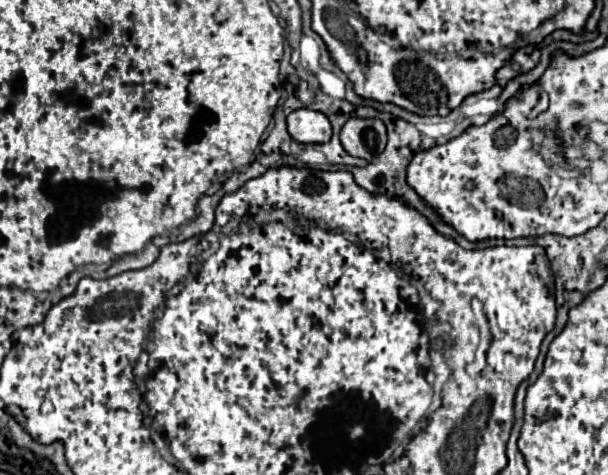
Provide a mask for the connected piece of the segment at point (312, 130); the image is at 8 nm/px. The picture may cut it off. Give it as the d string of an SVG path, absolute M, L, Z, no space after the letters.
M300 108L288 116L288 134L302 144L326 144L332 136L332 126L322 112Z

